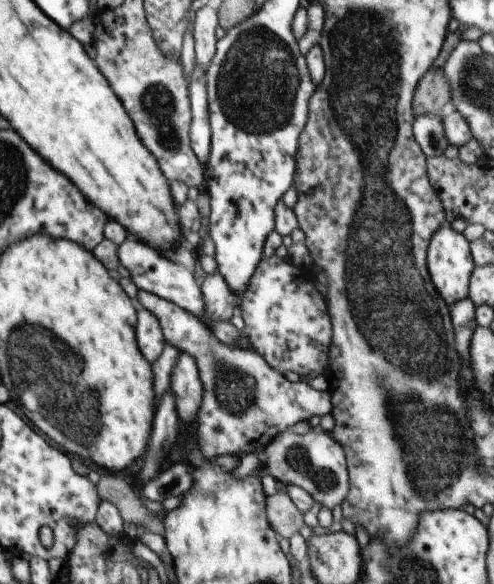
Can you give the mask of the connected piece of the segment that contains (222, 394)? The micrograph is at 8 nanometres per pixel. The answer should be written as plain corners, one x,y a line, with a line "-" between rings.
138,290
136,298
160,320
164,338
170,344
182,344
182,350
196,358
200,380
204,384
204,400
196,426
200,432
196,432
196,438
206,458
212,460
220,454
264,451
277,434
290,429
296,422
331,414
333,404
328,390
319,392
309,383
288,381
284,374
273,369
254,350
224,346
194,314
168,300
162,300
144,290

